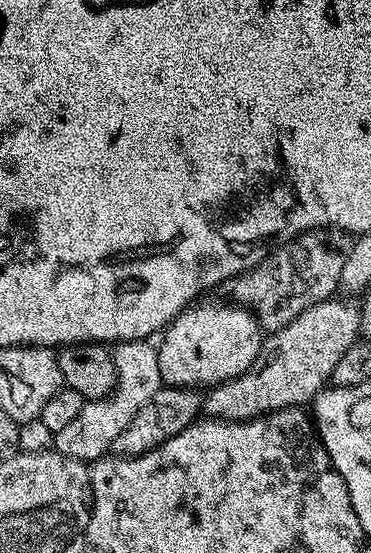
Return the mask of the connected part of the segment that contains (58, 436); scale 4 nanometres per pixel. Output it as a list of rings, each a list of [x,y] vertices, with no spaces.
[[[133,339],[117,344],[112,351],[118,383],[114,393],[104,399],[92,399],[86,402],[84,409],[65,428],[54,432],[53,450],[64,453],[64,457],[76,457],[83,461],[97,461],[113,448],[116,437],[128,429],[132,417],[163,386],[160,377],[158,348],[145,339]]]

